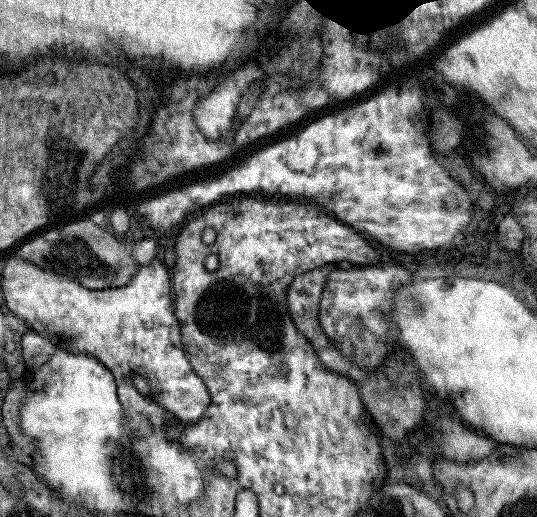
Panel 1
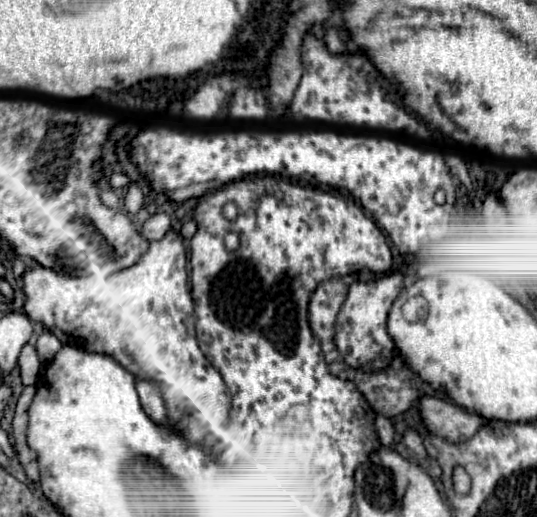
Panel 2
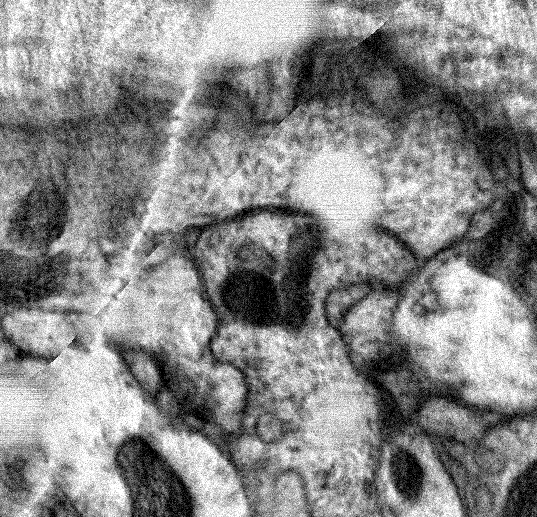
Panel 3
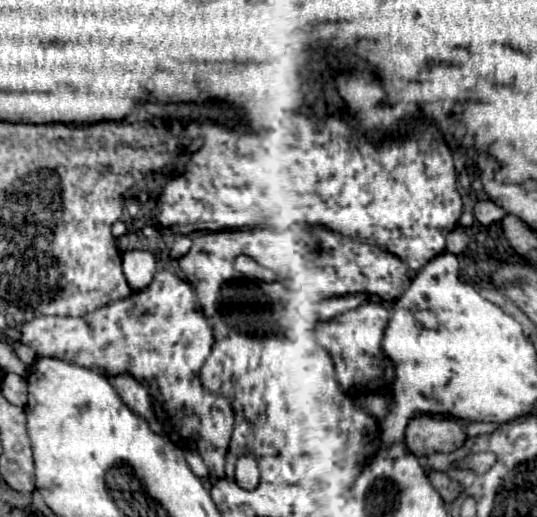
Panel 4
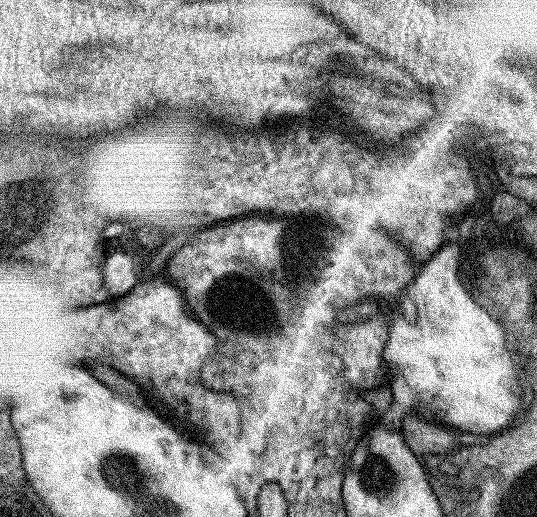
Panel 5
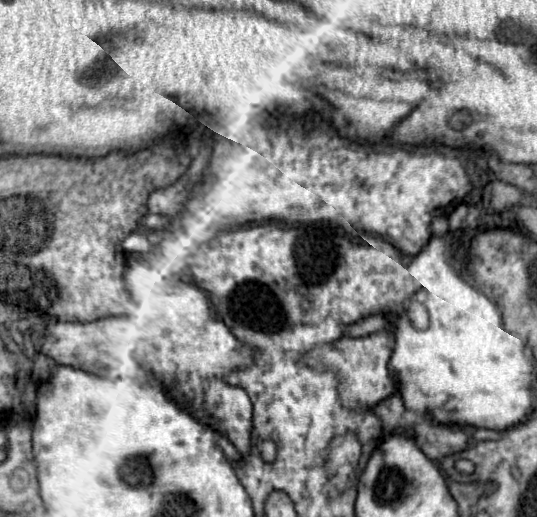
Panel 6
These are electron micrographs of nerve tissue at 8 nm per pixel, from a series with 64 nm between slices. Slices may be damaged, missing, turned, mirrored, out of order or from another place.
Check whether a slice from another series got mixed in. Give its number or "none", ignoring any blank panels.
none

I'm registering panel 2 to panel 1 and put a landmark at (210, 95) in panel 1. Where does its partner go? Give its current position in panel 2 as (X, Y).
(194, 95)

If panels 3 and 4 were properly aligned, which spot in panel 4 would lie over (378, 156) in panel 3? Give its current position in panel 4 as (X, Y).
(364, 171)

